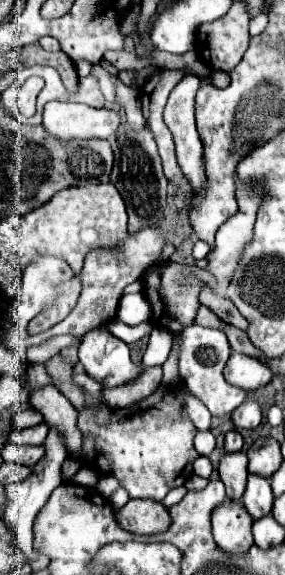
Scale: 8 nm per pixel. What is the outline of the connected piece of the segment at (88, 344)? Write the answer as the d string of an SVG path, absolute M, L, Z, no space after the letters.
M92 330L82 336L78 358L84 370L100 380L104 388L114 388L134 380L142 366L132 364L126 342L112 336L108 330Z

